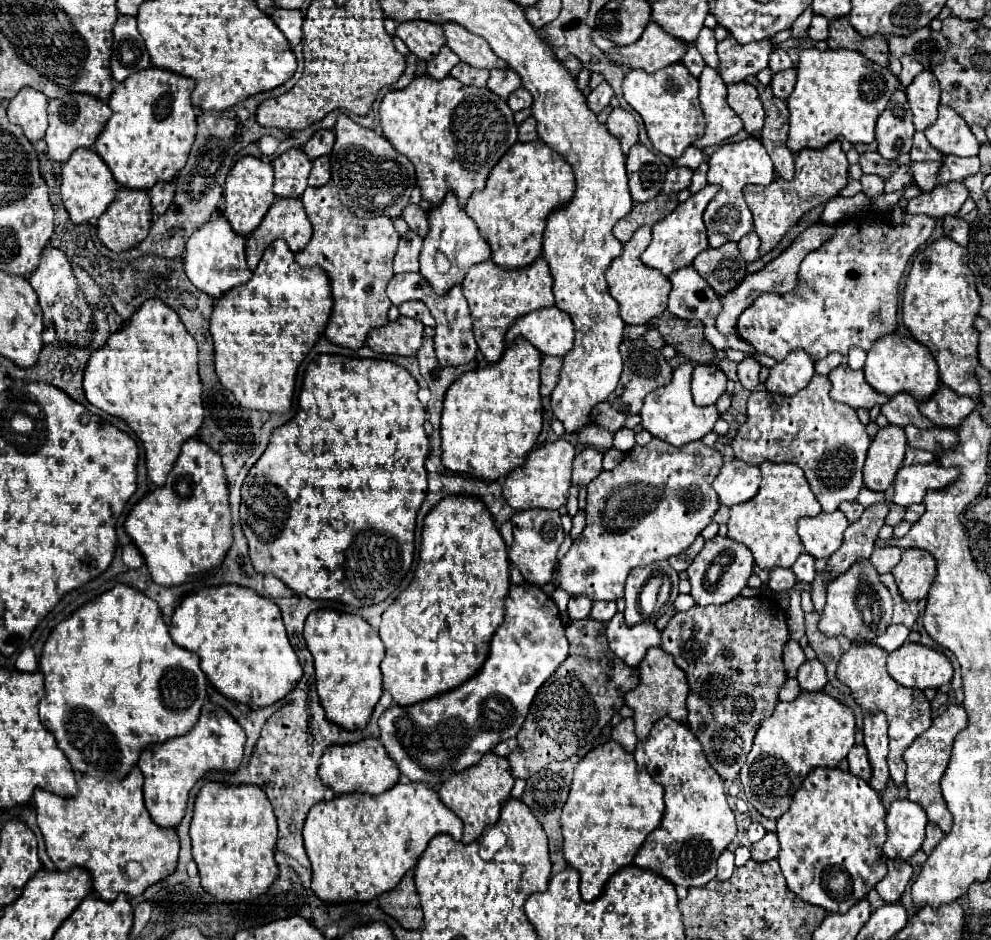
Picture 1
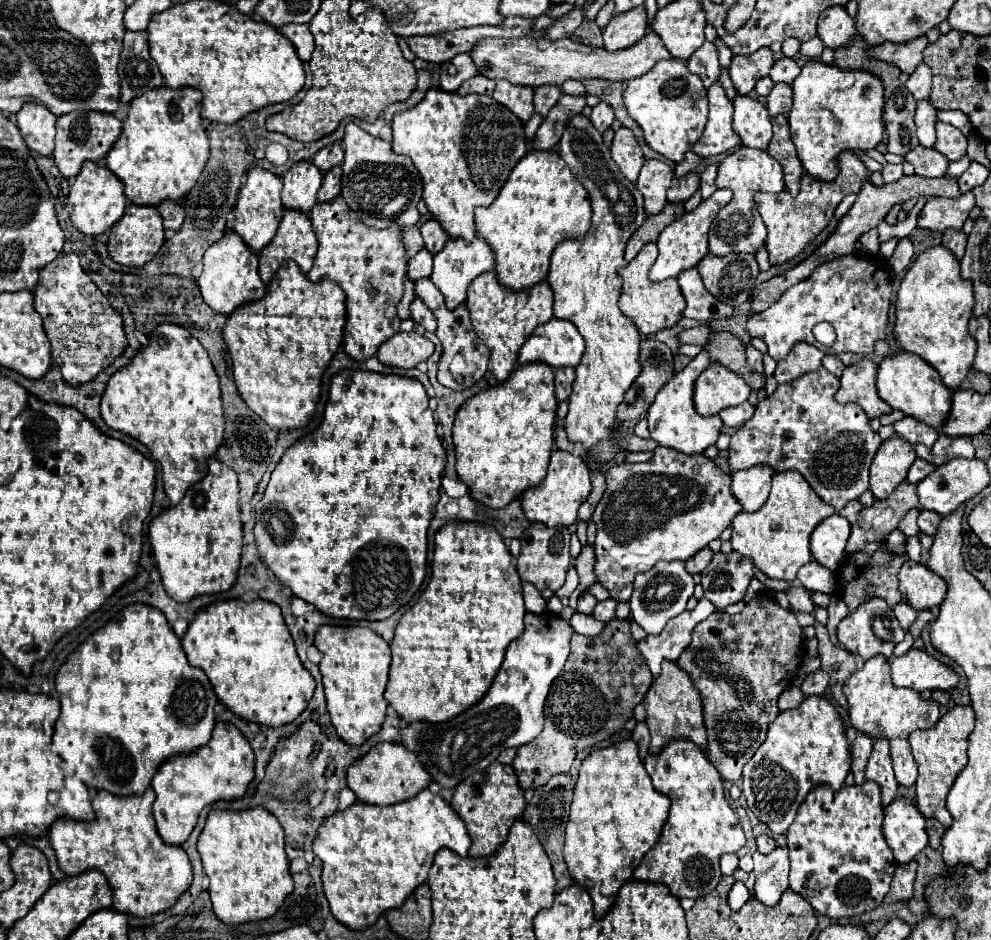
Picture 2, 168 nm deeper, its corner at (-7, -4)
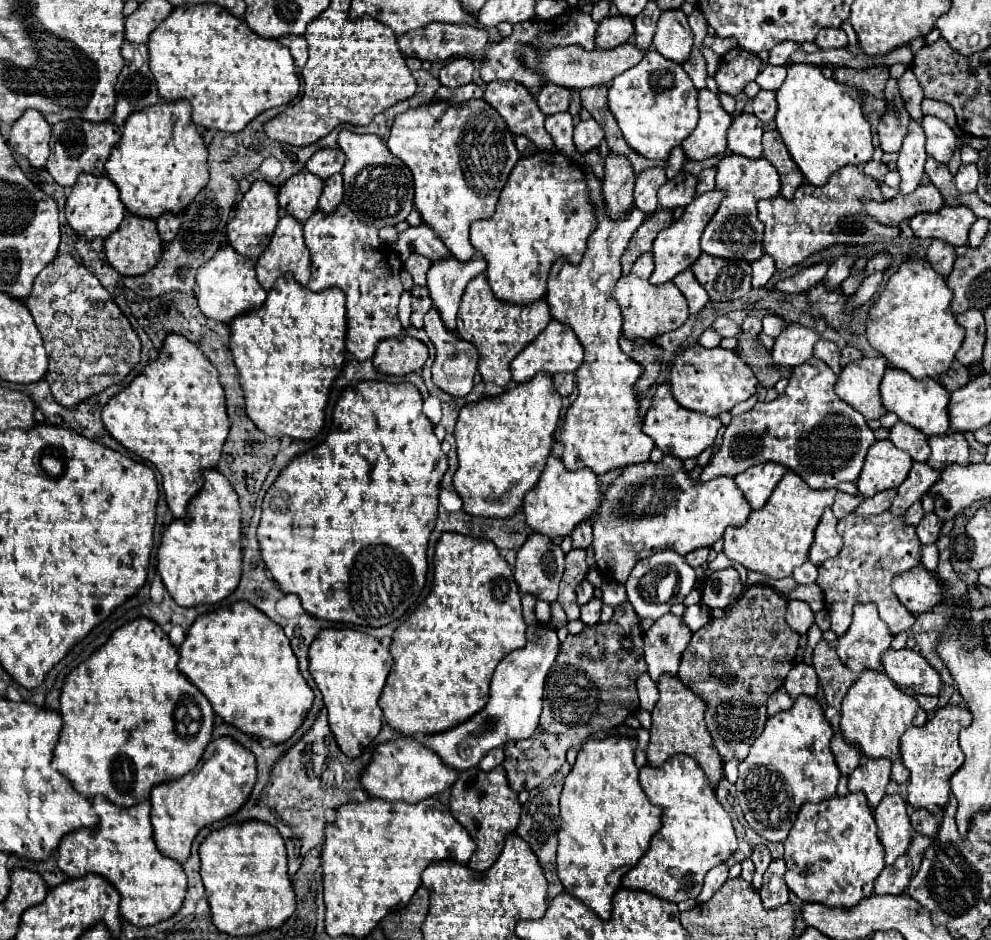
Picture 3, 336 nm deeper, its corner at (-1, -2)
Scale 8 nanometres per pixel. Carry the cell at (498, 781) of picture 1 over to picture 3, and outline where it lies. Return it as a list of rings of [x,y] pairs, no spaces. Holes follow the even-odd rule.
[[[502,766],[490,772],[482,772],[480,768],[468,768],[466,772],[458,774],[458,780],[450,788],[450,812],[468,830],[470,838],[476,844],[468,866],[476,870],[486,870],[500,856],[504,836],[516,830],[520,818],[520,800],[518,794],[510,788]]]

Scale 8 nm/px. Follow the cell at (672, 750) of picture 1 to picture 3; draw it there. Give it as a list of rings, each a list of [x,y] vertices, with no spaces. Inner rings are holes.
[[[676,754],[676,756],[668,758],[666,764],[658,766],[658,768],[654,768],[650,764],[642,766],[640,768],[640,784],[642,784],[648,800],[652,804],[662,806],[662,810],[664,810],[662,812],[662,828],[652,838],[650,848],[646,850],[642,860],[622,878],[622,886],[650,892],[650,894],[660,896],[664,900],[670,900],[674,904],[688,900],[688,898],[696,898],[702,890],[702,882],[704,882],[706,872],[710,868],[714,868],[716,864],[726,862],[738,848],[736,832],[734,832],[734,826],[730,822],[730,816],[722,808],[722,804],[718,802],[714,788],[710,788],[712,784],[708,782],[700,764],[696,764],[694,758],[690,758],[686,754]]]

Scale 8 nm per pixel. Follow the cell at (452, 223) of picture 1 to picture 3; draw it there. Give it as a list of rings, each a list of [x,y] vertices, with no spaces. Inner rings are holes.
[[[474,254],[468,262],[460,262],[452,256],[432,262],[428,270],[430,298],[450,330],[456,330],[456,312],[466,284],[484,270],[486,260],[480,254]]]

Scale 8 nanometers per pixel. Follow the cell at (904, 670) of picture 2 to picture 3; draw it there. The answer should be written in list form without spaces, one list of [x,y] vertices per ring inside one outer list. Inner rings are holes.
[[[910,648],[888,650],[882,656],[882,666],[896,686],[910,688],[916,694],[938,696],[942,688],[940,672],[934,670],[918,652]]]

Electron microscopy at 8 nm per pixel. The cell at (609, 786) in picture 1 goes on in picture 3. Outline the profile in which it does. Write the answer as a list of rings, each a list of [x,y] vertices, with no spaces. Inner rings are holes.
[[[606,738],[588,740],[576,758],[560,796],[560,832],[558,832],[558,878],[564,890],[580,898],[602,920],[612,916],[612,896],[620,888],[622,876],[638,864],[650,846],[652,836],[660,830],[662,808],[646,800],[646,794],[638,780],[638,768],[634,764],[636,740],[632,738]]]

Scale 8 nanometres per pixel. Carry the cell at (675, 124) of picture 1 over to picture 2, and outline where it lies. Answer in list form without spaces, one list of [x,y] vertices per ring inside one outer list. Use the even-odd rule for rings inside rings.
[[[660,60],[650,72],[632,78],[628,82],[624,82],[624,92],[622,92],[622,100],[624,106],[628,110],[628,114],[632,116],[632,120],[642,128],[644,134],[644,142],[658,154],[662,154],[664,158],[672,160],[672,162],[682,162],[684,154],[694,146],[694,142],[702,136],[704,126],[706,126],[706,118],[708,118],[708,98],[706,98],[706,88],[702,86],[702,80],[692,74],[686,64],[682,60]]]

